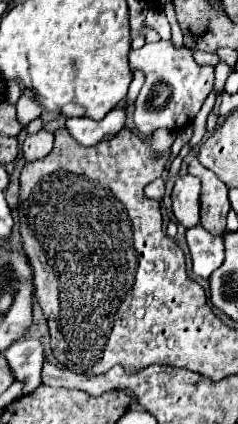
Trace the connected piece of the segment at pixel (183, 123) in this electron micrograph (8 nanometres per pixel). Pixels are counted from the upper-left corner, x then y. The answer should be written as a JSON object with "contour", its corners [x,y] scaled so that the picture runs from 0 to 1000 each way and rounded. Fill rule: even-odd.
{"contour":[[[676,92],[660,101],[609,101],[592,116],[559,116],[542,125],[542,158],[550,167],[584,163],[609,172],[609,196],[567,238],[559,285],[576,309],[618,328],[660,304],[769,309],[794,300],[895,205],[895,158],[828,153],[803,116],[735,111],[727,97]]]}

